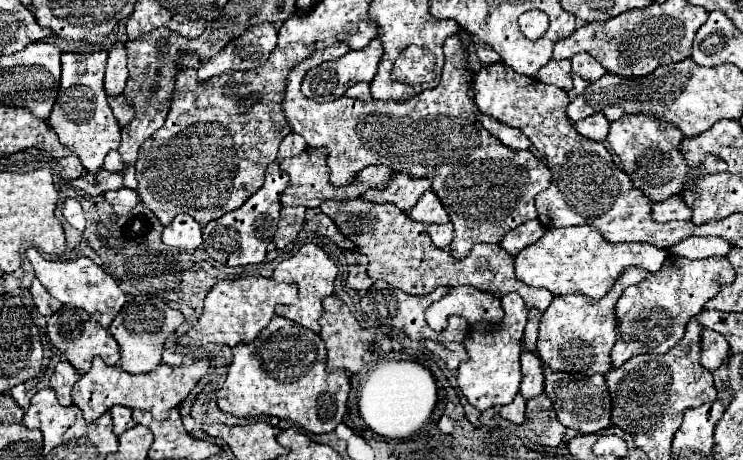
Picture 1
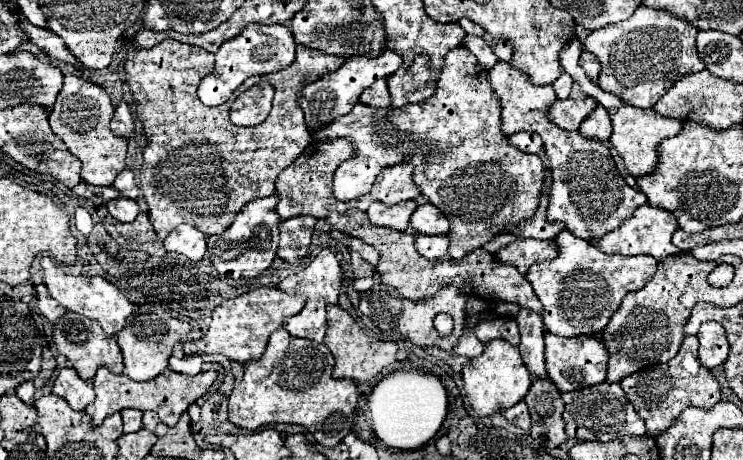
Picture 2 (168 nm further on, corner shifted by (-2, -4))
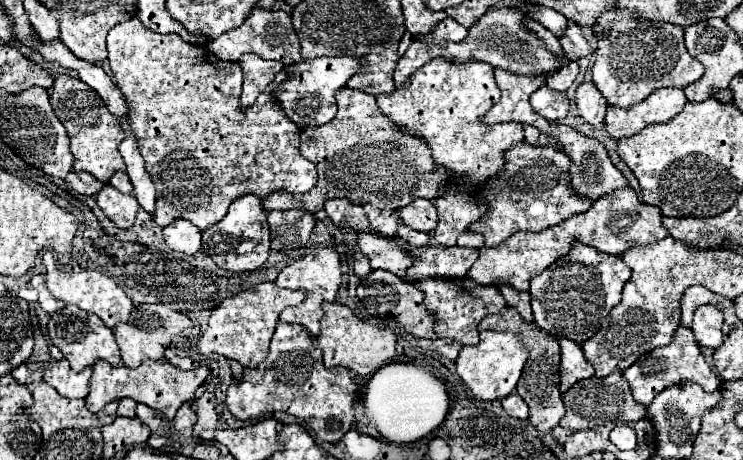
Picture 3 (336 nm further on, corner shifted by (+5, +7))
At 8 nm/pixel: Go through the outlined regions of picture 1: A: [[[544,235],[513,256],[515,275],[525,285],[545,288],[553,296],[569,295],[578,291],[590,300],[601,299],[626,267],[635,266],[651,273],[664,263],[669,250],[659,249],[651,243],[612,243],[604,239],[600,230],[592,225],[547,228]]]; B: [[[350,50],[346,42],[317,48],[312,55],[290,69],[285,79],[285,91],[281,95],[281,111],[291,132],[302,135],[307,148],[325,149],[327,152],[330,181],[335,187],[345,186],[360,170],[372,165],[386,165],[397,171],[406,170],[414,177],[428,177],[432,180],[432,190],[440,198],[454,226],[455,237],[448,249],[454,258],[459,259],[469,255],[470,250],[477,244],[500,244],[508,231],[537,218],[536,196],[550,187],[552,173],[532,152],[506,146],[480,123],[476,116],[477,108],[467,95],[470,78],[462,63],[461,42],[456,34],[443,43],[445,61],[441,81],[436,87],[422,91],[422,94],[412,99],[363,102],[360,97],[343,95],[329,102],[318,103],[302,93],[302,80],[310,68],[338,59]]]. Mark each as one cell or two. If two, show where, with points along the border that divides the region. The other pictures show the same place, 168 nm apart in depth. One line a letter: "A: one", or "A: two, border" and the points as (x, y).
A: one
B: one

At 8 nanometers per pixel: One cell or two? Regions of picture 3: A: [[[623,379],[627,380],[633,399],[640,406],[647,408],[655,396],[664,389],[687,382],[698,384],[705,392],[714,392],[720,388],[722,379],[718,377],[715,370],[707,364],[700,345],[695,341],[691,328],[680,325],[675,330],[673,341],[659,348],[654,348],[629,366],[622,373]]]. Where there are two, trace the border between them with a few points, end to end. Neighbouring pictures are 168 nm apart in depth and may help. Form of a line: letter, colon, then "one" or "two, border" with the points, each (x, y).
A: one

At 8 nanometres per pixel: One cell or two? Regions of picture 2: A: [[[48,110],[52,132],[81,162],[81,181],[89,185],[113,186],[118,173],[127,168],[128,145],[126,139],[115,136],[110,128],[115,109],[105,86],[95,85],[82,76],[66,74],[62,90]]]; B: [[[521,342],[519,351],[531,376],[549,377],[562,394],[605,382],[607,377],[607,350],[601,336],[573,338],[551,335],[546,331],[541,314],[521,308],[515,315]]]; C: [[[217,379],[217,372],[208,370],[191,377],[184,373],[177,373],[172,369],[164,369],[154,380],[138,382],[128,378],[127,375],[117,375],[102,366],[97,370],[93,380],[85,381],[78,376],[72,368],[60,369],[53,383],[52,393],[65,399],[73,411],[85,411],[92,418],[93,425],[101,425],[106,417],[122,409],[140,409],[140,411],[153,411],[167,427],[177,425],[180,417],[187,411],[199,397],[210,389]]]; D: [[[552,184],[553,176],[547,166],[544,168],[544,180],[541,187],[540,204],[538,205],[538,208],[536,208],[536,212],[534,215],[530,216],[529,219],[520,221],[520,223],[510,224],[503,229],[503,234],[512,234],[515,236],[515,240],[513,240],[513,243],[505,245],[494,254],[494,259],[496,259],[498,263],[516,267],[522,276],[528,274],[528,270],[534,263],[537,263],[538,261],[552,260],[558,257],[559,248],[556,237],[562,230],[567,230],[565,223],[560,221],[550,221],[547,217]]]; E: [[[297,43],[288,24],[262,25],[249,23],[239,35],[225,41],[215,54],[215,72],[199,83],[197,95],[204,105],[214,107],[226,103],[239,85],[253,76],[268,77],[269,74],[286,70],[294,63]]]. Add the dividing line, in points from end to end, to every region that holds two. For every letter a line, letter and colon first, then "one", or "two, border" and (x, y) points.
A: one
B: two, border (546, 331), (544, 334), (544, 368), (547, 375)
C: two, border (93, 380), (94, 400), (85, 410)
D: two, border (515, 238), (535, 239), (555, 238)
E: one

